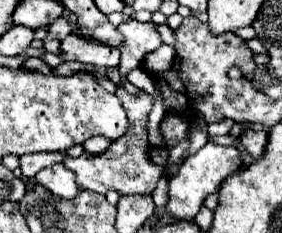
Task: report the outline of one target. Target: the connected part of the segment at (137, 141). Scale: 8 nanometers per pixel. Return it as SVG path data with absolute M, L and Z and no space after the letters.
M117 87L115 95L121 99L129 117L127 133L119 141L113 141L111 147L99 155L91 155L91 153L83 153L81 157L65 155L63 165L75 173L79 189L89 189L103 195L111 189L115 189L119 195L151 195L155 191L157 181L161 179L161 173L165 171L163 167L157 167L149 161L147 147L145 147L149 145L147 143L147 115L153 107L153 97L147 93L131 95L123 87Z

